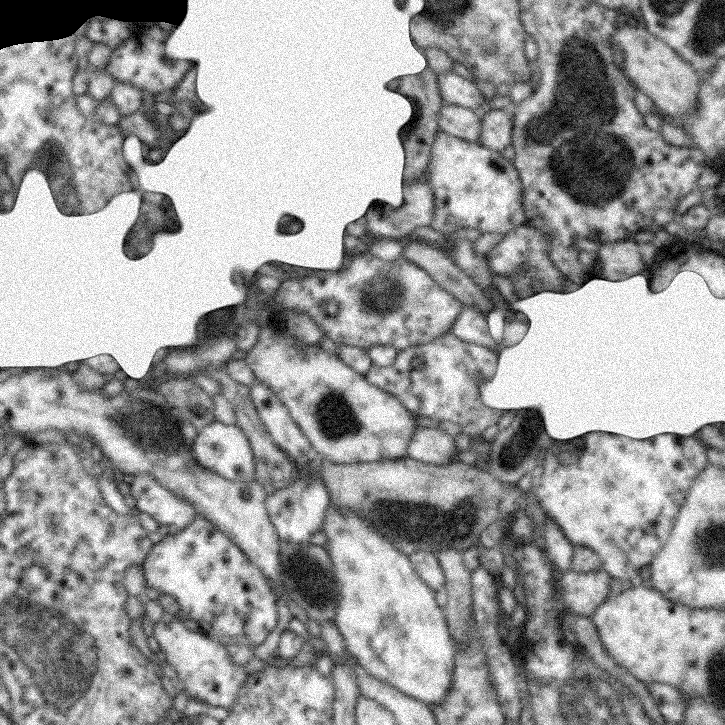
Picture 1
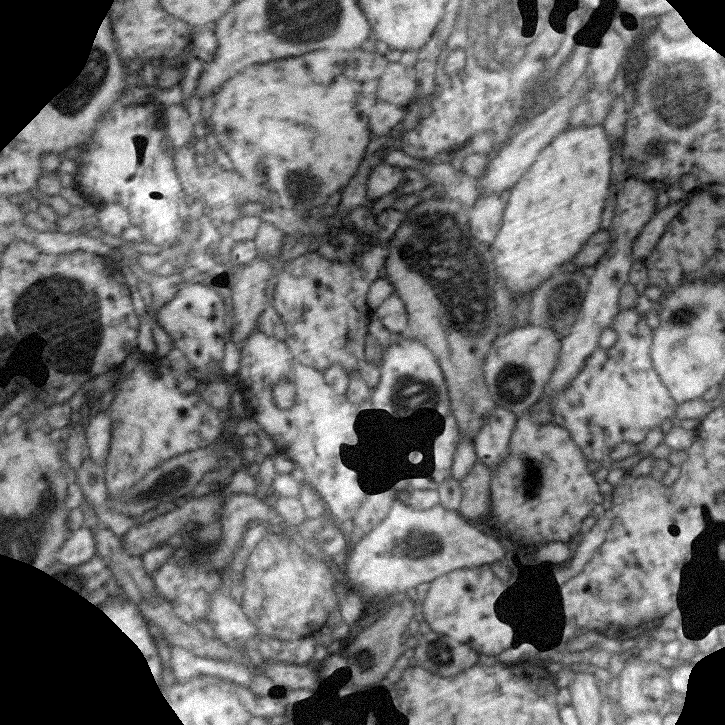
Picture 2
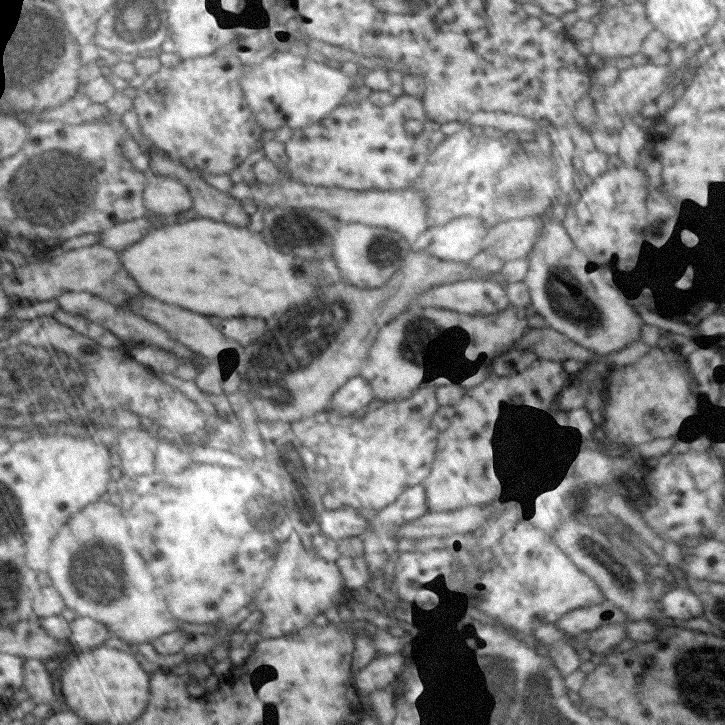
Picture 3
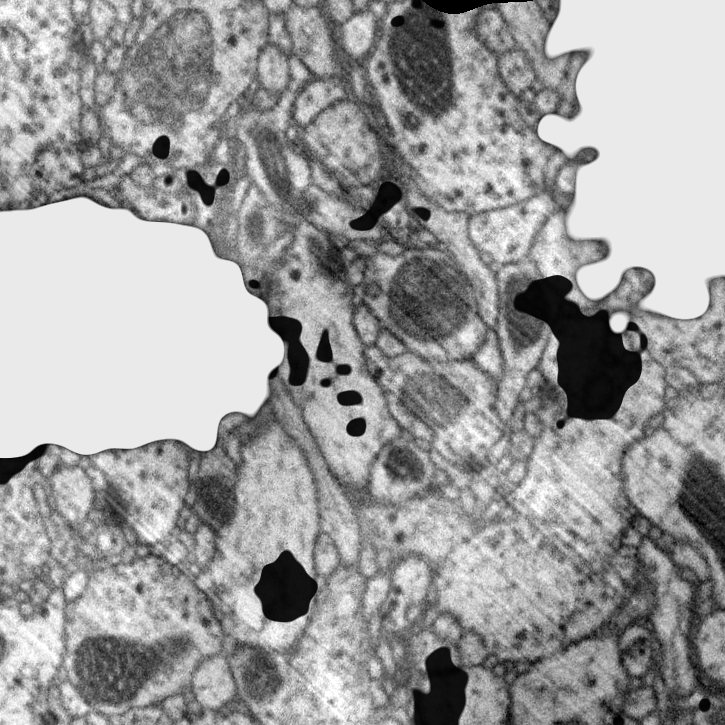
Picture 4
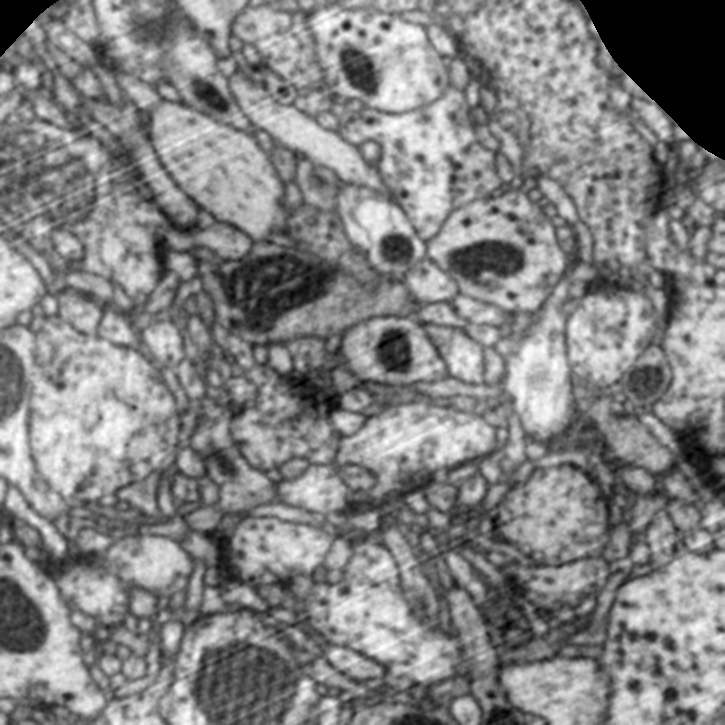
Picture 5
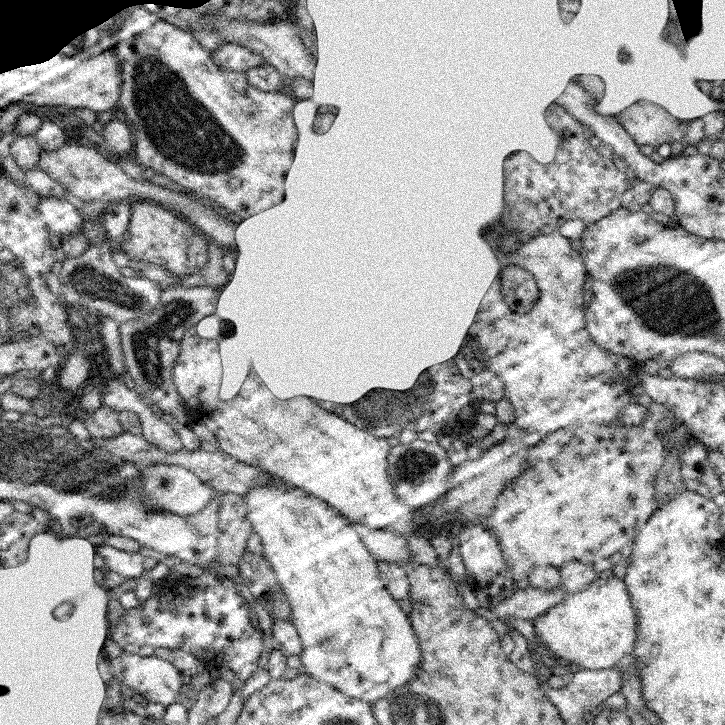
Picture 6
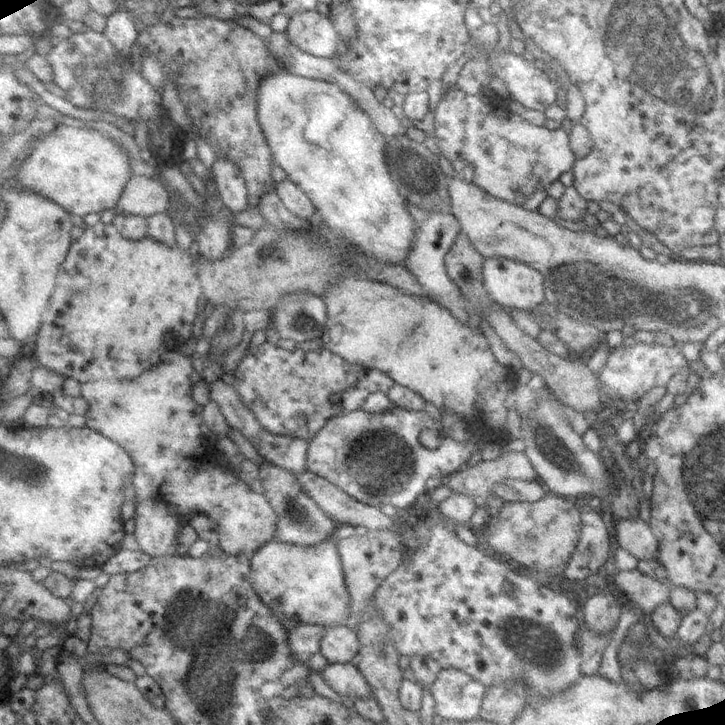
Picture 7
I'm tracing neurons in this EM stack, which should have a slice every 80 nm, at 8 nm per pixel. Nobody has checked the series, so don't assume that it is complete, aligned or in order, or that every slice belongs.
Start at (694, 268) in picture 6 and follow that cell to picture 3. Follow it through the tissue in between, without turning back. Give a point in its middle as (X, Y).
(296, 689)

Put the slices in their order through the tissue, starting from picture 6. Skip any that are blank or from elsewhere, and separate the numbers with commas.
6, 4, 7, 1, 3, 2, 5

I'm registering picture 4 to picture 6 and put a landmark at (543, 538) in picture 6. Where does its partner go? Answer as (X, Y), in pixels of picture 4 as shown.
(468, 605)

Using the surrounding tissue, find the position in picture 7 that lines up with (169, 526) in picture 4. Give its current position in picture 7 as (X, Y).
(438, 125)

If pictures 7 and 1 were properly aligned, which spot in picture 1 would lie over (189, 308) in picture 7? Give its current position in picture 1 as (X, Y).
(548, 475)

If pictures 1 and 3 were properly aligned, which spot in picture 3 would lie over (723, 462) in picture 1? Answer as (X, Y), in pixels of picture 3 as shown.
(159, 630)

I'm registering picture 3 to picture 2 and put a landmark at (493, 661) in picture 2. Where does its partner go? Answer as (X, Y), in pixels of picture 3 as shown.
(653, 178)

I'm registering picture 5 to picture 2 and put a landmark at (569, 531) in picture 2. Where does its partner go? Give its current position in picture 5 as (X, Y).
(551, 227)

